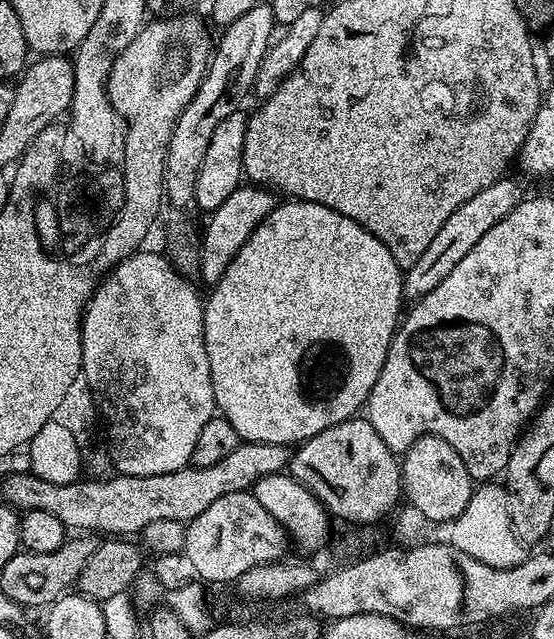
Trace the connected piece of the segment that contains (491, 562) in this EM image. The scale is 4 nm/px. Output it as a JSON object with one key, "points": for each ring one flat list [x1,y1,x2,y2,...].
{"points":[[497,482,478,483,471,494,471,502,467,502,467,510,452,520,447,531,448,543,492,568,514,567,527,556,526,545,521,543,513,529,509,496]]}

